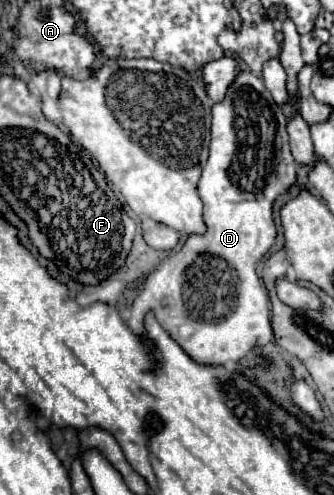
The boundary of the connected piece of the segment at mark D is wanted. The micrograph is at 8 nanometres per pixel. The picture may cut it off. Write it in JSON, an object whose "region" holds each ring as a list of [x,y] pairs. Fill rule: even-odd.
{"region":[[[238,71],[234,83],[226,91],[224,101],[212,105],[210,131],[210,157],[198,183],[198,195],[204,203],[204,221],[208,231],[206,235],[190,235],[178,253],[166,257],[164,263],[146,277],[146,283],[136,301],[131,306],[121,308],[120,315],[132,333],[142,339],[142,329],[136,329],[136,321],[142,321],[146,313],[152,311],[166,333],[196,363],[218,367],[226,363],[238,363],[248,351],[274,339],[268,309],[270,299],[264,283],[260,283],[256,265],[274,245],[276,225],[272,207],[276,195],[288,191],[290,185],[296,183],[296,161],[290,155],[286,117],[282,109],[274,103],[272,95],[264,87],[264,81],[250,71]],[[240,183],[248,183],[248,191]]]}

